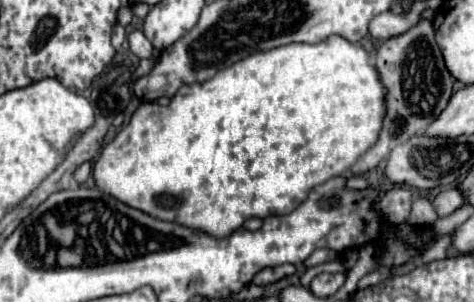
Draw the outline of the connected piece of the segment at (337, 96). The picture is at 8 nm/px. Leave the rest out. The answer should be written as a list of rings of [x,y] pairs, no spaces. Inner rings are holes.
[[[338,35],[328,37],[314,45],[290,43],[270,51],[248,55],[246,59],[218,71],[210,81],[182,85],[182,89],[172,97],[168,107],[162,107],[158,103],[148,103],[148,101],[140,103],[130,123],[116,135],[114,141],[110,141],[102,149],[100,159],[94,165],[94,181],[96,187],[102,189],[104,193],[110,193],[112,197],[118,197],[122,203],[140,209],[152,217],[158,217],[162,221],[174,221],[178,225],[186,225],[188,229],[210,233],[212,237],[228,237],[232,231],[242,227],[242,223],[250,217],[264,219],[274,213],[282,215],[294,211],[302,201],[306,201],[306,193],[312,187],[320,185],[322,181],[328,181],[330,177],[338,177],[348,167],[352,167],[356,159],[362,153],[366,153],[366,149],[376,145],[378,133],[382,129],[382,113],[386,113],[386,89],[378,77],[378,69],[368,63],[368,51],[362,45],[350,43]]]

